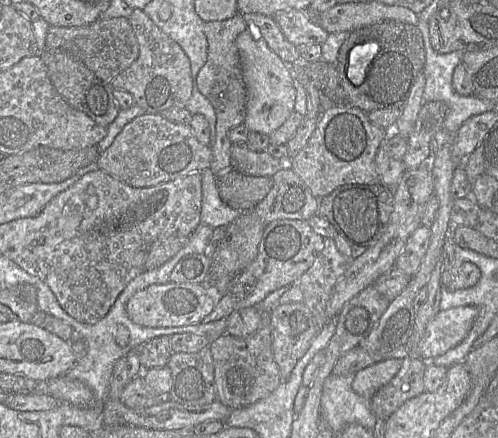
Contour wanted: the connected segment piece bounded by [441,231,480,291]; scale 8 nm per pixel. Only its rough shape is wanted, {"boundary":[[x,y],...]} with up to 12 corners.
{"boundary":[[452,231],[442,248],[441,284],[450,291],[473,287],[476,265],[455,258]]}

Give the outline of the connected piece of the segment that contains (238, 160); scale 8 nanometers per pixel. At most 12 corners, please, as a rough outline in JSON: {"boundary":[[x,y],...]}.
{"boundary":[[231,145],[231,166],[250,176],[272,177],[283,161],[253,151]]}

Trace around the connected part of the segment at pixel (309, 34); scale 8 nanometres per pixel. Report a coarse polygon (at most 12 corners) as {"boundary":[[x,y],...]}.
{"boundary":[[287,9],[273,17],[297,48],[322,45],[326,30],[305,11]]}

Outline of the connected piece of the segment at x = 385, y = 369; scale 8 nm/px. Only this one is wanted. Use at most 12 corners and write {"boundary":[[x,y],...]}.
{"boundary":[[386,359],[355,373],[352,389],[371,399],[402,366]]}

